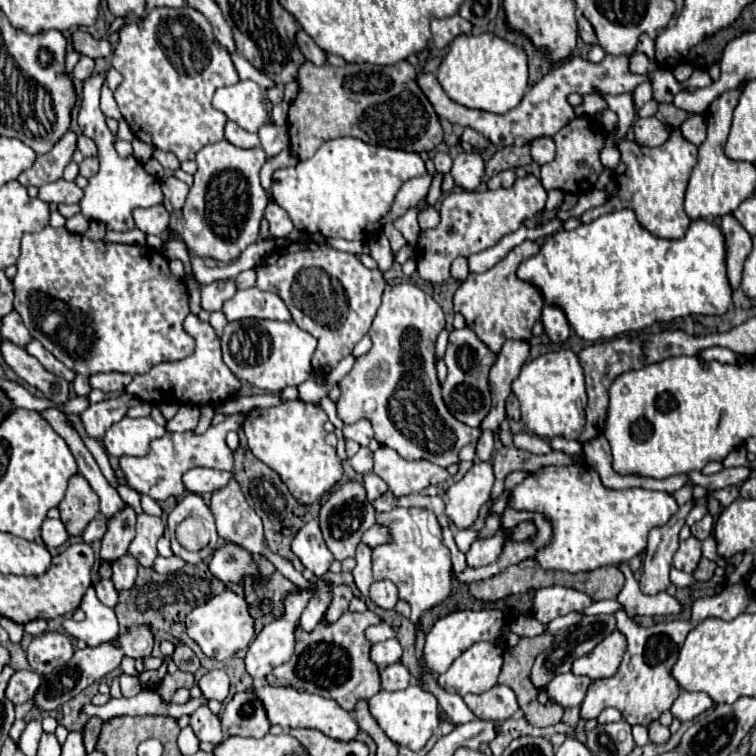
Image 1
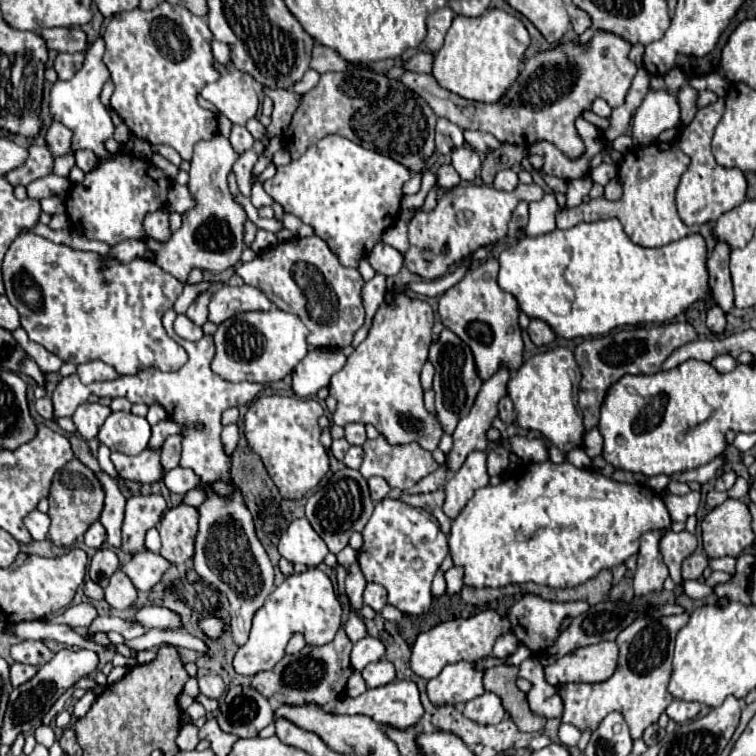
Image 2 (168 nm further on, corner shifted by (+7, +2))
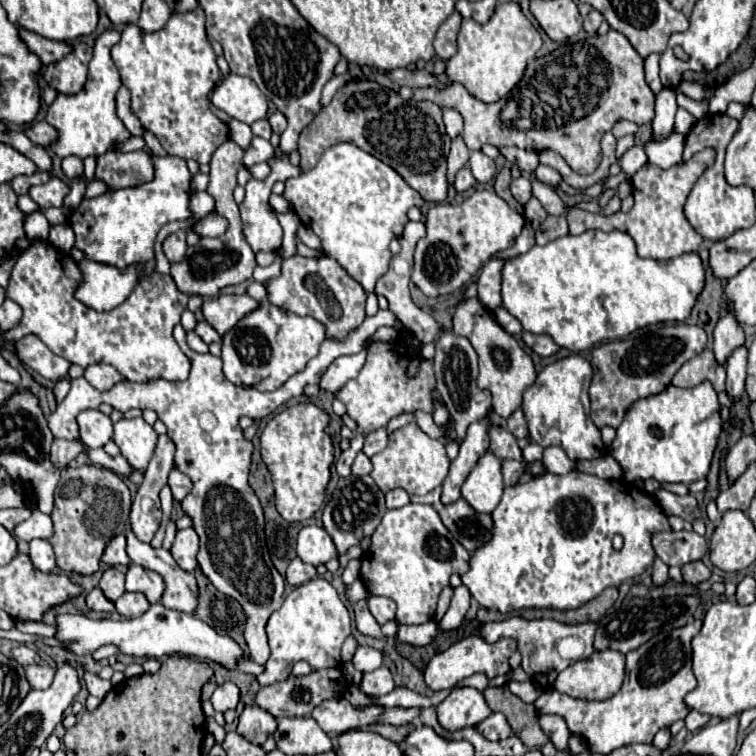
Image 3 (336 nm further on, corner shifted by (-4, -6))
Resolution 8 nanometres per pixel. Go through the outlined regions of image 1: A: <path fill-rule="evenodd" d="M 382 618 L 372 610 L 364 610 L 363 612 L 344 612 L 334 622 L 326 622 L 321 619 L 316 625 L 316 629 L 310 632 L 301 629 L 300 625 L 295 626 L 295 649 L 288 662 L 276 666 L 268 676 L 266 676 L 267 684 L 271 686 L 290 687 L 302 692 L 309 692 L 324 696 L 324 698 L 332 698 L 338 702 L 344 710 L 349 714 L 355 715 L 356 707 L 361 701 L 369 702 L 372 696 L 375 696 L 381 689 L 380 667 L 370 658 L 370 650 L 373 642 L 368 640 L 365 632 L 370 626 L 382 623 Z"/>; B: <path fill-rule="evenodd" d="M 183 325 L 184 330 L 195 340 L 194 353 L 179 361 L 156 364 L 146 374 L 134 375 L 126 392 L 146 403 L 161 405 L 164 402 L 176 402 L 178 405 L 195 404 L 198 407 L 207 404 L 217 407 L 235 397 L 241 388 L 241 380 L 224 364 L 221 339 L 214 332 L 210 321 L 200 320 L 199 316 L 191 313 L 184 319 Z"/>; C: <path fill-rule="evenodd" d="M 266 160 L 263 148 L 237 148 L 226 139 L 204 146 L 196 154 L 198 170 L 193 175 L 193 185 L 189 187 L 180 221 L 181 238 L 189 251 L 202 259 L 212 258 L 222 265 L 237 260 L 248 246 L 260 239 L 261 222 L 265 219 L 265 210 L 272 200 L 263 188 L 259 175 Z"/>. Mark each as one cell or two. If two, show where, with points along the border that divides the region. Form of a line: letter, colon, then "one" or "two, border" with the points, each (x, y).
A: one
B: one
C: one

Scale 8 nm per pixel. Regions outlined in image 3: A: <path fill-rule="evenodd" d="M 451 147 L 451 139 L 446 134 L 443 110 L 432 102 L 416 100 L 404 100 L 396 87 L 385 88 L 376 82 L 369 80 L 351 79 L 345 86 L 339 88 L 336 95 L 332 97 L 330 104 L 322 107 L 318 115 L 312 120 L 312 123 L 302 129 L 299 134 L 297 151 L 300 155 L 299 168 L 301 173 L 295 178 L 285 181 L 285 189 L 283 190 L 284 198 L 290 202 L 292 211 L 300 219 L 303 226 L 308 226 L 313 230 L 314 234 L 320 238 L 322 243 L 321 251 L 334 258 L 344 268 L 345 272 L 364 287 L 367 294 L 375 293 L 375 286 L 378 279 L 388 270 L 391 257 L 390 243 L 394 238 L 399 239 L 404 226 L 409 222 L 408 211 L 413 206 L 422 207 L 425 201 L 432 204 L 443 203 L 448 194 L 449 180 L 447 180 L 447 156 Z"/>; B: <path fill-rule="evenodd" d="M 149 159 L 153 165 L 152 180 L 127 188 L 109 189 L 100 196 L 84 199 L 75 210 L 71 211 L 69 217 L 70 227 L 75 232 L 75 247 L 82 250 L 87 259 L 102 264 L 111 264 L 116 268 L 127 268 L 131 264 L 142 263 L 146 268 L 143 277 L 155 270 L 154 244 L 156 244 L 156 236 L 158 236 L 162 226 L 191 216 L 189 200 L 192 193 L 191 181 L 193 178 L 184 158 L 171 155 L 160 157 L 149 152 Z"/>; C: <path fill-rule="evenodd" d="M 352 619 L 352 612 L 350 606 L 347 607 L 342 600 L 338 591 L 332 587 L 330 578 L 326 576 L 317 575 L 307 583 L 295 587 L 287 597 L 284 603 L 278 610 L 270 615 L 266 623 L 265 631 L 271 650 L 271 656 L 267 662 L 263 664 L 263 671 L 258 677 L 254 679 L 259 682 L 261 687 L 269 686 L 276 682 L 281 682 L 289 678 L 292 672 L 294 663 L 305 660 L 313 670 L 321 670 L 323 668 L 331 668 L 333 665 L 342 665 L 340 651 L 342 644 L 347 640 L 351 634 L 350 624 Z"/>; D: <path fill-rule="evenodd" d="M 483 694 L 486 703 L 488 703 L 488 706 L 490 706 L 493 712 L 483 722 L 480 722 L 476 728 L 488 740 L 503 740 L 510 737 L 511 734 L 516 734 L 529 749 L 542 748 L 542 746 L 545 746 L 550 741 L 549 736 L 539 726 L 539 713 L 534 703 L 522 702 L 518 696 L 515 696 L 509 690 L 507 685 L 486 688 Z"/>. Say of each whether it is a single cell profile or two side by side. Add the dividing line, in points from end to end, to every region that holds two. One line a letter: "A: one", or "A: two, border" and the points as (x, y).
A: two, border (301, 172), (310, 169), (331, 145), (351, 142), (387, 163), (424, 201)
B: one
C: one
D: two, border (493, 711), (499, 711), (505, 717), (513, 733)

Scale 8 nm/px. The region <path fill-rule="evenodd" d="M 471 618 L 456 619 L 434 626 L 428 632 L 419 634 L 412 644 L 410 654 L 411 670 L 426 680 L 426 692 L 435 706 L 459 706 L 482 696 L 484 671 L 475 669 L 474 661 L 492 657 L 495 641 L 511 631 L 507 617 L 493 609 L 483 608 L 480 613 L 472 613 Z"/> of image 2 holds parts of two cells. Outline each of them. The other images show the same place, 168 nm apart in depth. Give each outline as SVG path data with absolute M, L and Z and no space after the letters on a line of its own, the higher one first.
M483 608L480 613L472 615L471 618L461 618L461 615L457 615L456 619L443 622L417 636L410 654L410 667L416 676L429 681L439 676L448 664L474 662L492 657L495 641L499 636L511 631L511 623L507 617L493 609Z
M474 662L448 664L436 678L426 681L426 692L435 706L459 706L482 696L484 671L475 669Z

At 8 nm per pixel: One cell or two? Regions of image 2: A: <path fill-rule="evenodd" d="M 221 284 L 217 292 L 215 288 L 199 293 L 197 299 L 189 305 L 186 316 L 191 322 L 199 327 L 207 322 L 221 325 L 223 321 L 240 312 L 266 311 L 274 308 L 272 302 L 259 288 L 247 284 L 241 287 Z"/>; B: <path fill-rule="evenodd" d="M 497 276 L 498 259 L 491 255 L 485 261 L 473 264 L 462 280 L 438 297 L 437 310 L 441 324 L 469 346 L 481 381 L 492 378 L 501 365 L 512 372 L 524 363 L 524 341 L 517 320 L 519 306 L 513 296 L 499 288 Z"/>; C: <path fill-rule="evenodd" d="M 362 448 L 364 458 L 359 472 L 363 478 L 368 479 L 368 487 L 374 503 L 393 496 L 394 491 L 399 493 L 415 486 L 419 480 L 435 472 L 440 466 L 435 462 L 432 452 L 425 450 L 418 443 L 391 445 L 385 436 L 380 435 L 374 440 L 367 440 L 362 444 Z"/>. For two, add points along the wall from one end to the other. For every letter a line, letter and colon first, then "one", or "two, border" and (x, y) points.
A: two, border (212, 290), (207, 305), (208, 321)
B: one
C: two, border (368, 479), (380, 476), (394, 490)

